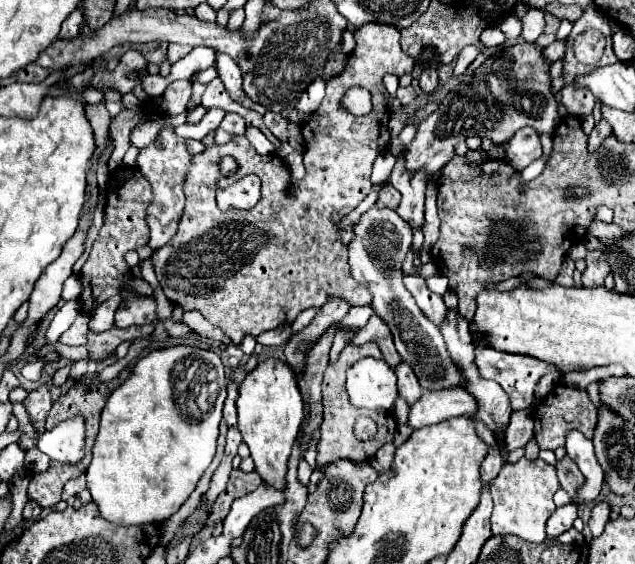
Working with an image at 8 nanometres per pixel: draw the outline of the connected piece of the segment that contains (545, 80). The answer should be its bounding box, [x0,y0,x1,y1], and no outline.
[407,42,561,180]

